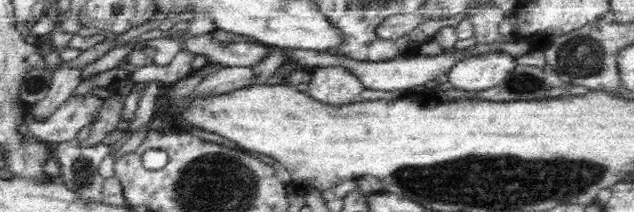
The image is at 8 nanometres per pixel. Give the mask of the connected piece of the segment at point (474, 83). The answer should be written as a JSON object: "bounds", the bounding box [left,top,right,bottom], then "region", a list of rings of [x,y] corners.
{"bounds":[445,52,515,91],"region":[[[485,52],[453,62],[445,76],[457,90],[484,91],[495,87],[515,65],[510,55]]]}

